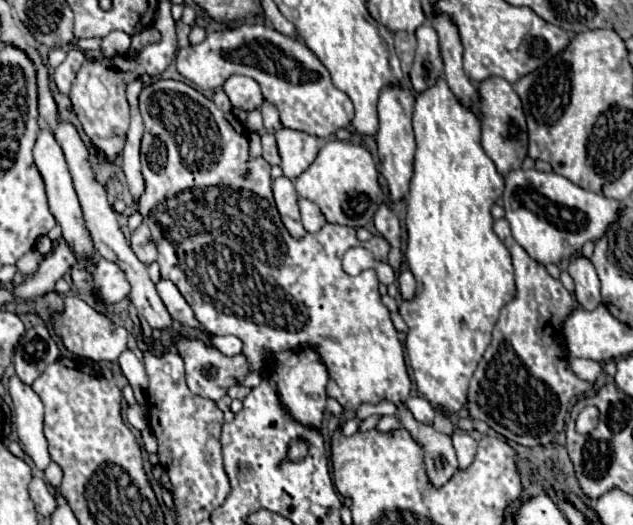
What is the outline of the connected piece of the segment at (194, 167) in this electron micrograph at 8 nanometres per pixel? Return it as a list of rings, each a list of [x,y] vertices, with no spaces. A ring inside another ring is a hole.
[[[173,80],[153,82],[145,86],[145,92],[139,94],[139,108],[145,124],[141,140],[141,164],[147,184],[145,194],[139,200],[139,212],[143,214],[145,224],[151,228],[153,240],[157,244],[161,276],[175,282],[201,326],[213,336],[233,334],[241,338],[243,354],[247,356],[251,370],[261,370],[267,366],[265,350],[283,352],[297,350],[301,346],[313,346],[329,370],[327,396],[333,396],[343,408],[353,412],[363,402],[393,402],[399,408],[397,416],[401,418],[403,426],[425,450],[429,480],[435,486],[443,486],[459,468],[455,450],[447,434],[437,432],[433,426],[419,424],[403,406],[403,400],[411,390],[411,380],[407,376],[403,346],[397,338],[397,330],[391,324],[387,306],[381,302],[377,274],[375,270],[365,270],[359,276],[349,276],[341,268],[345,250],[353,246],[369,248],[373,254],[381,254],[377,260],[385,262],[391,250],[387,240],[383,236],[373,236],[367,242],[359,242],[353,228],[339,224],[325,224],[317,234],[307,234],[301,240],[293,240],[275,208],[269,176],[271,166],[263,158],[249,158],[247,130],[239,118],[231,112],[221,112],[193,86]],[[165,200],[167,212],[159,212],[157,228],[157,210]]]

